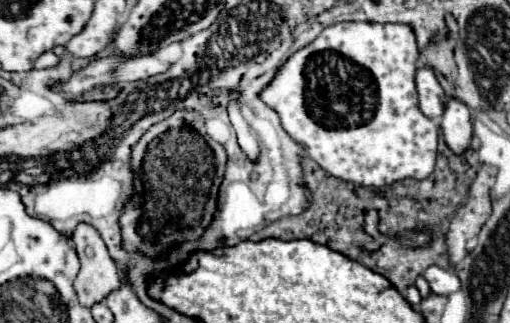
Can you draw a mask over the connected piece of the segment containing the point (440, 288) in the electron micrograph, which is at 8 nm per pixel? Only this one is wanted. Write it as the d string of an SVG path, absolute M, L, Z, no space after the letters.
M431 265L425 269L423 277L427 279L427 283L431 285L431 291L437 295L451 295L455 291L461 289L461 283L457 279L455 273L449 273L437 265Z

